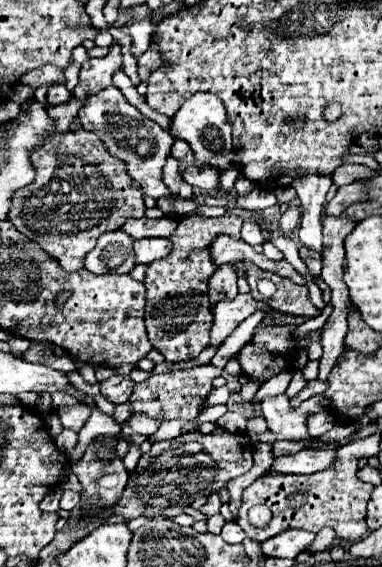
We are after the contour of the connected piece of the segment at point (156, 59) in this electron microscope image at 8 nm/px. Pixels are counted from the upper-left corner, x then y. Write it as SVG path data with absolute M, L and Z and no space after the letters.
M151 40L151 44L149 44L147 52L137 60L137 66L139 66L139 70L137 70L137 72L139 72L141 82L147 82L149 74L151 74L153 70L157 70L157 68L163 68L163 66L165 66L163 54L161 54L161 50L157 48L157 40Z

